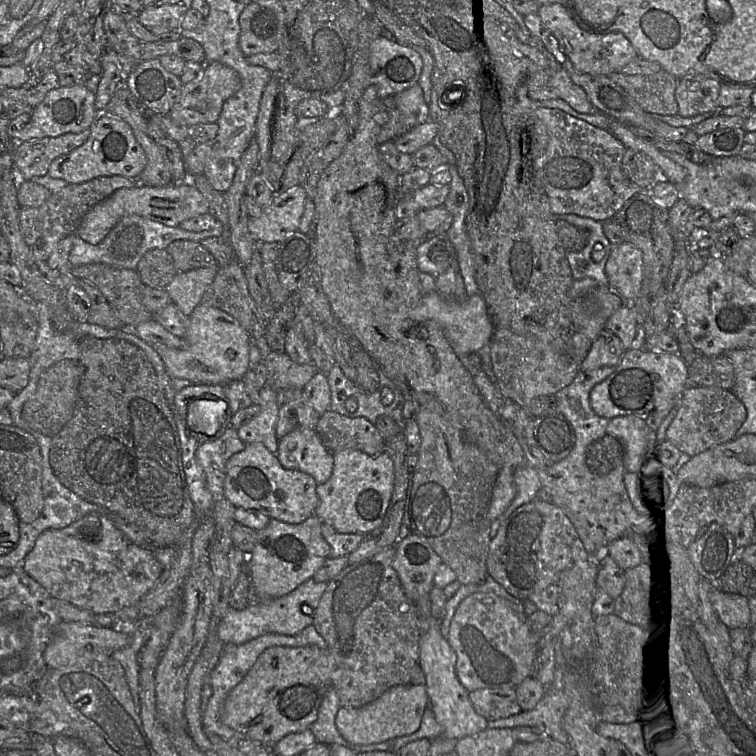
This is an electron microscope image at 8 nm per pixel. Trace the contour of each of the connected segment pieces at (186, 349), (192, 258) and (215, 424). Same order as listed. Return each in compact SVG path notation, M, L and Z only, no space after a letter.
M198 305L189 316L189 327L186 335L181 338L185 340L185 346L181 349L169 348L165 345L153 345L172 379L185 379L194 384L224 385L231 381L241 380L248 371L251 336L236 319L222 310Z
M176 240L168 245L177 273L197 268L218 267L214 257L200 244L187 240Z
M197 400L188 408L187 427L193 433L214 436L223 424L226 408L222 400Z

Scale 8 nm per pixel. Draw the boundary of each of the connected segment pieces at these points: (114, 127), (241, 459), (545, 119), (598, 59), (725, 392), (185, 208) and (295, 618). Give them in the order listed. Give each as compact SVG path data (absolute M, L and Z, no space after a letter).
M98 115L90 128L87 141L67 155L54 159L48 169L48 176L64 180L68 184L109 176L138 179L145 165L146 156L130 126L120 119Z
M262 443L246 444L244 450L226 463L224 497L236 508L258 510L270 519L300 524L312 516L319 503L317 483L307 473L284 468L277 456Z
M539 108L536 113L549 135L547 149L541 159L541 178L554 215L576 214L605 223L613 220L628 199L646 191L624 176L622 158L626 147L610 131L595 127L559 109Z
M559 3L540 5L537 13L543 25L562 45L574 67L581 73L609 76L637 57L637 52L621 32L603 33L587 29L577 22L570 11Z
M688 386L668 429L667 439L682 454L698 457L734 442L746 419L746 407L731 390L715 386Z
M179 182L172 183L163 187L147 187L136 185L134 188L116 190L111 196L92 207L83 217L79 227L76 230L76 235L81 237L85 242L96 245L99 244L110 230L126 216L137 215L150 219L152 221L164 224L168 227L178 227L185 220L191 219L201 214L208 213L208 204L202 194L190 183Z
M313 578L287 595L251 603L243 610L229 608L218 625L218 635L225 644L241 645L264 634L293 636L313 625L314 614L327 587Z

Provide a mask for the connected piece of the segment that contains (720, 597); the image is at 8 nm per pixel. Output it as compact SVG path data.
M713 589L709 599L719 621L730 631L750 627L751 613L748 598Z

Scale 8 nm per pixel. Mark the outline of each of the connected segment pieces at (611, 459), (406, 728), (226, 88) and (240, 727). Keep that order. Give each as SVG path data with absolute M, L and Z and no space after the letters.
M605 435L586 448L585 457L593 474L605 475L621 463L623 447L616 438Z
M396 685L363 706L340 707L335 717L335 725L351 746L377 743L416 731L427 706L429 697L425 685Z
M210 62L194 80L184 84L180 96L169 112L169 117L187 127L215 123L220 115L223 103L241 87L238 73L219 62Z
M273 646L264 650L242 681L227 695L220 720L240 737L273 747L289 733L302 732L317 718L326 691L332 686L336 661L328 648Z

